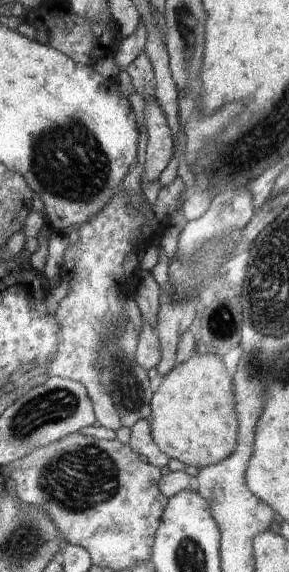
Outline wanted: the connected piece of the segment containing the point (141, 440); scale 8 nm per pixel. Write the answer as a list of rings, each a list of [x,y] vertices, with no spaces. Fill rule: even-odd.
[[[140,420],[131,427],[129,447],[154,467],[168,465],[169,457],[156,445],[152,437],[150,420]]]

